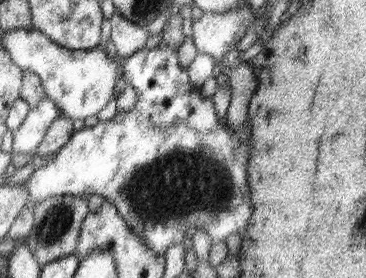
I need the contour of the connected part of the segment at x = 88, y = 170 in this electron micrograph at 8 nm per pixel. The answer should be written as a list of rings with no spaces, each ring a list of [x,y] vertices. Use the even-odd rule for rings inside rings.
[[[158,45],[155,48],[147,48],[143,47],[141,50],[135,51],[135,54],[132,56],[129,56],[128,58],[124,58],[124,64],[123,64],[123,70],[124,75],[122,76],[122,80],[125,85],[133,86],[137,92],[138,101],[133,109],[129,112],[123,112],[123,113],[117,113],[115,117],[111,118],[110,120],[103,121],[99,120],[97,124],[95,124],[93,127],[84,127],[83,129],[79,131],[74,131],[74,133],[71,135],[71,138],[61,147],[61,150],[58,150],[56,152],[57,155],[53,157],[48,163],[45,163],[41,168],[36,168],[33,171],[33,174],[29,177],[29,180],[25,181],[25,184],[19,184],[19,185],[25,185],[27,187],[27,190],[29,191],[29,198],[28,202],[34,202],[33,206],[36,208],[36,206],[46,198],[51,198],[54,196],[65,196],[65,195],[73,195],[76,197],[89,197],[93,196],[93,194],[97,194],[97,196],[103,196],[105,200],[108,200],[116,209],[117,214],[119,216],[123,217],[123,220],[132,228],[132,232],[138,232],[142,236],[142,240],[144,240],[147,243],[148,249],[151,251],[151,253],[159,256],[165,254],[166,250],[168,248],[171,248],[174,244],[178,244],[178,242],[183,242],[185,238],[191,238],[194,236],[198,230],[204,230],[207,234],[211,236],[212,242],[219,242],[220,240],[225,240],[226,238],[229,238],[229,236],[233,236],[233,234],[243,234],[246,232],[247,225],[249,224],[253,207],[250,197],[250,190],[248,187],[248,174],[247,174],[247,163],[249,162],[249,157],[251,156],[251,149],[250,144],[248,141],[250,140],[250,126],[245,127],[242,129],[239,129],[238,131],[234,131],[226,122],[221,123],[219,121],[219,118],[217,117],[217,111],[215,111],[215,107],[213,107],[213,99],[211,97],[203,97],[200,93],[200,87],[196,87],[189,78],[189,73],[186,68],[183,68],[181,64],[179,64],[179,58],[178,53],[175,49],[172,49],[169,45]]]

